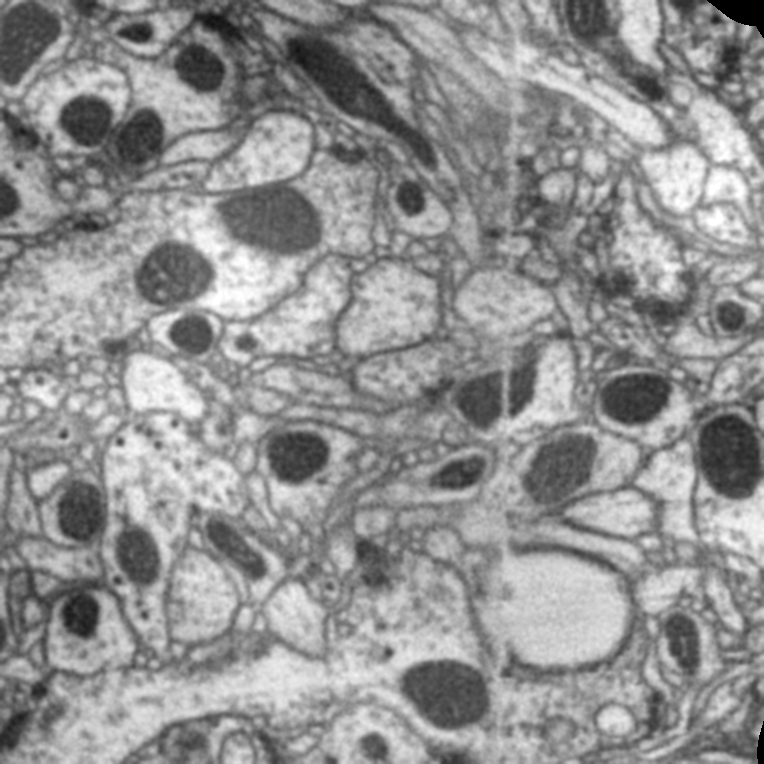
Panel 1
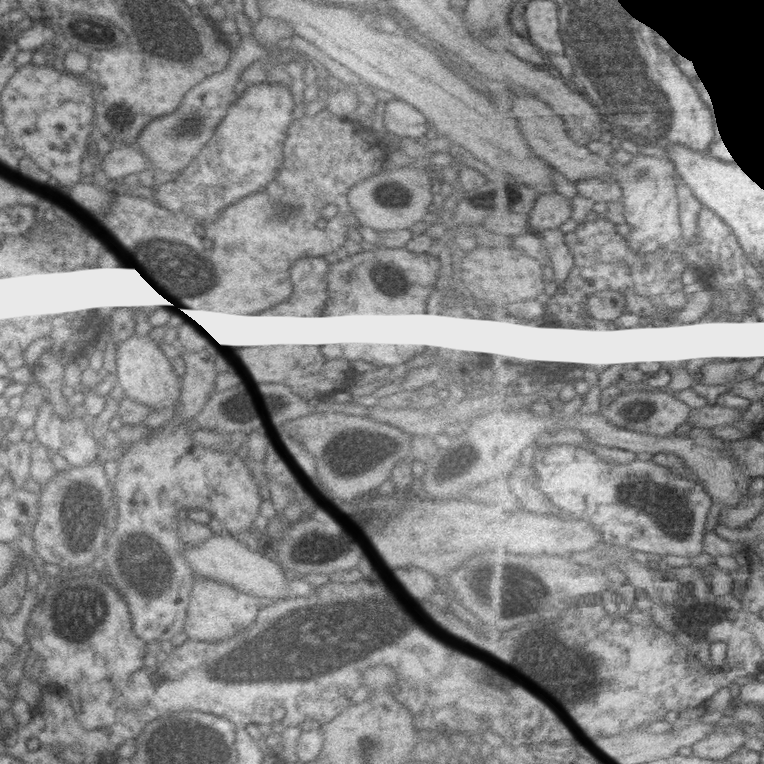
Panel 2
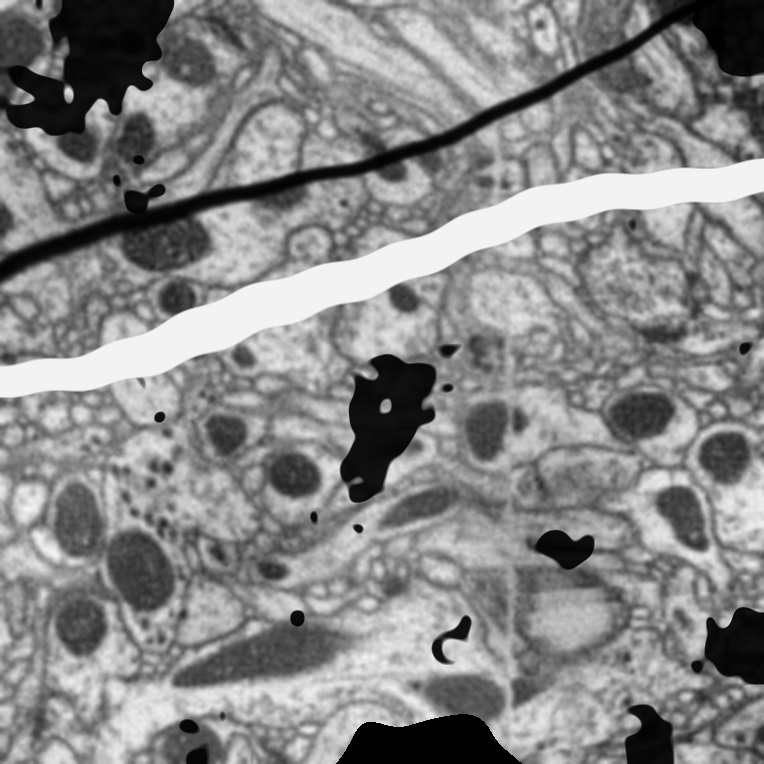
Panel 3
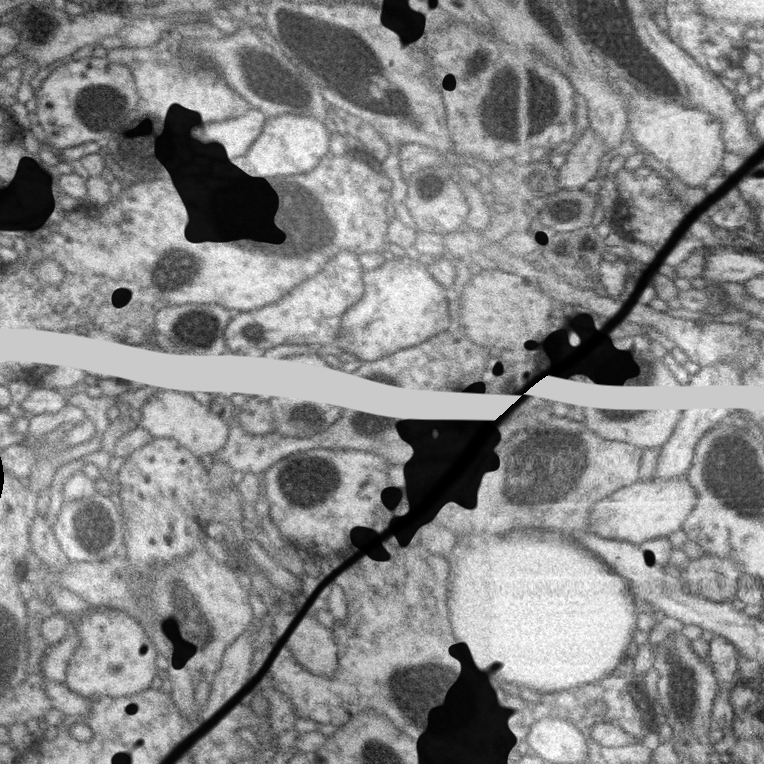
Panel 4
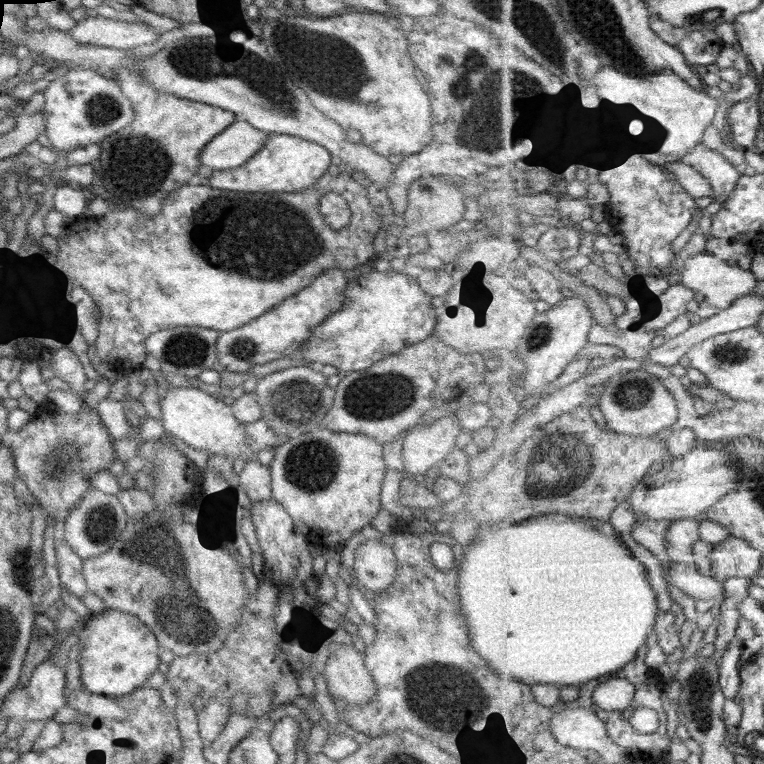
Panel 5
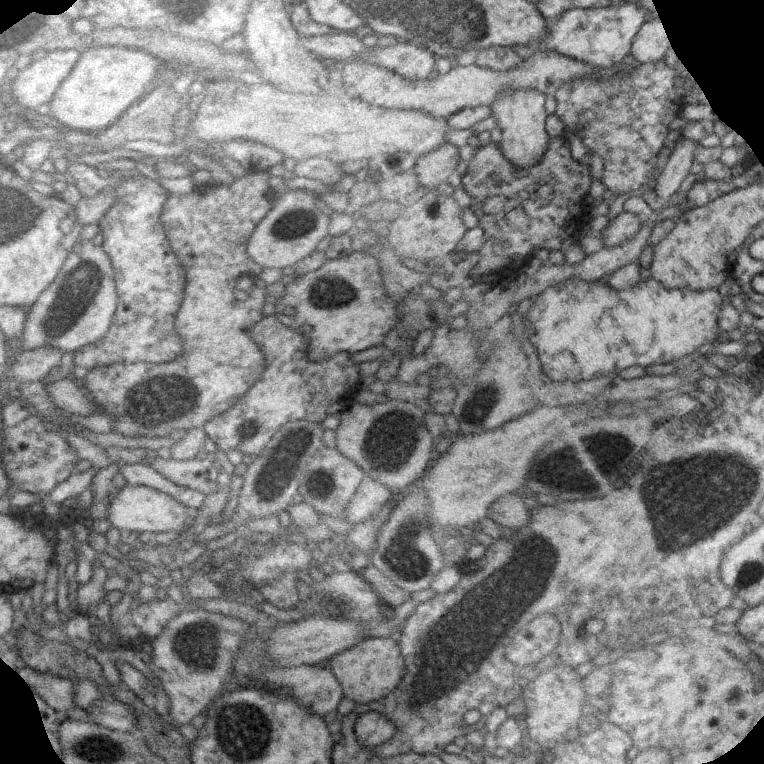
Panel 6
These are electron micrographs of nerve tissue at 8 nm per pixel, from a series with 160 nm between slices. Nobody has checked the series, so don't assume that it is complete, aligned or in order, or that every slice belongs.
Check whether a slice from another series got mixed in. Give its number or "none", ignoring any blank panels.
none

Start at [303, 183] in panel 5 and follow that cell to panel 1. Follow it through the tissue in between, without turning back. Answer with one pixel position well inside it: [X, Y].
[278, 145]

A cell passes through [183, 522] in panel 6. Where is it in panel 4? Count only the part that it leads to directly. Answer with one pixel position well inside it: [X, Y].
[174, 415]

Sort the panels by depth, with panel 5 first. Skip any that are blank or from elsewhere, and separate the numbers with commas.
5, 4, 1, 3, 2, 6

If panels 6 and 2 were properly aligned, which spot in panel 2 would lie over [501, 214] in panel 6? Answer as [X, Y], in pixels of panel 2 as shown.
[570, 301]

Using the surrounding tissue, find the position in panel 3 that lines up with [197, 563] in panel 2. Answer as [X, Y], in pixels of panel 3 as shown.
[189, 570]

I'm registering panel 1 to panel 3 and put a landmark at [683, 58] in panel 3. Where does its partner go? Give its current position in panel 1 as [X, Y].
[697, 87]

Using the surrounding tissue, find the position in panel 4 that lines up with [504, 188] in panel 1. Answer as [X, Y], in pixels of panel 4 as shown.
[513, 183]

